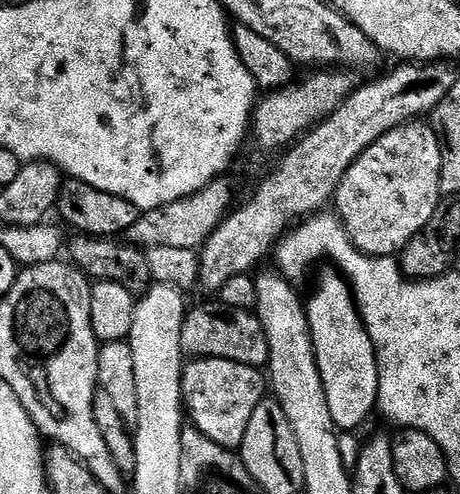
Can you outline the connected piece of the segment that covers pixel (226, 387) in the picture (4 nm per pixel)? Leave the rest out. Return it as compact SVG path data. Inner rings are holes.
M219 358L190 359L181 370L181 403L187 420L211 442L230 450L240 449L247 422L267 396L267 380L261 368Z

